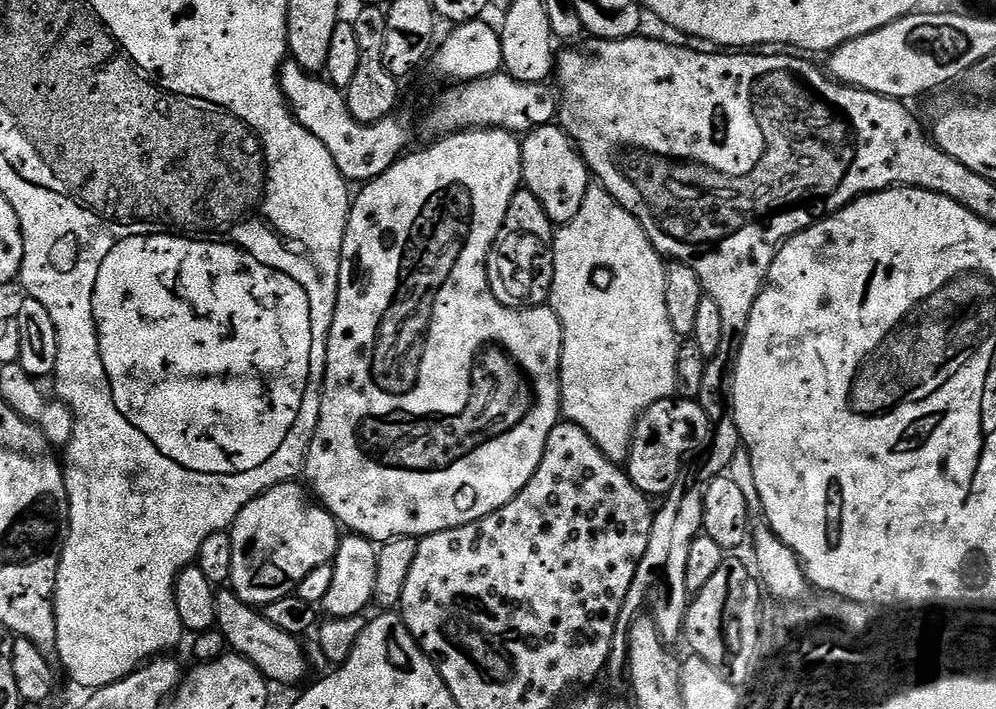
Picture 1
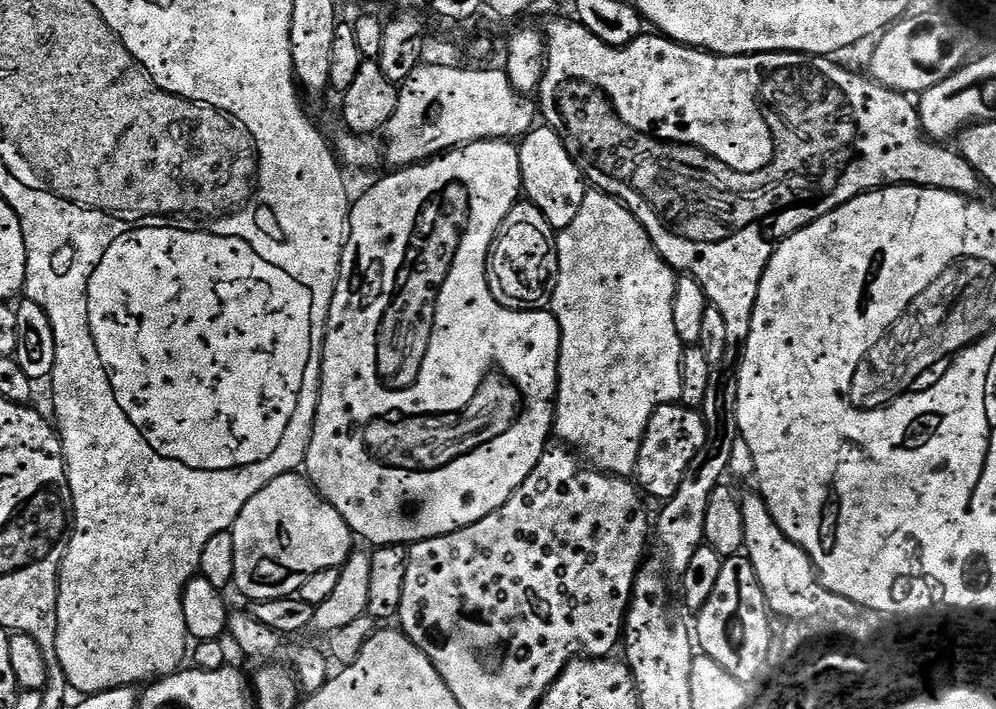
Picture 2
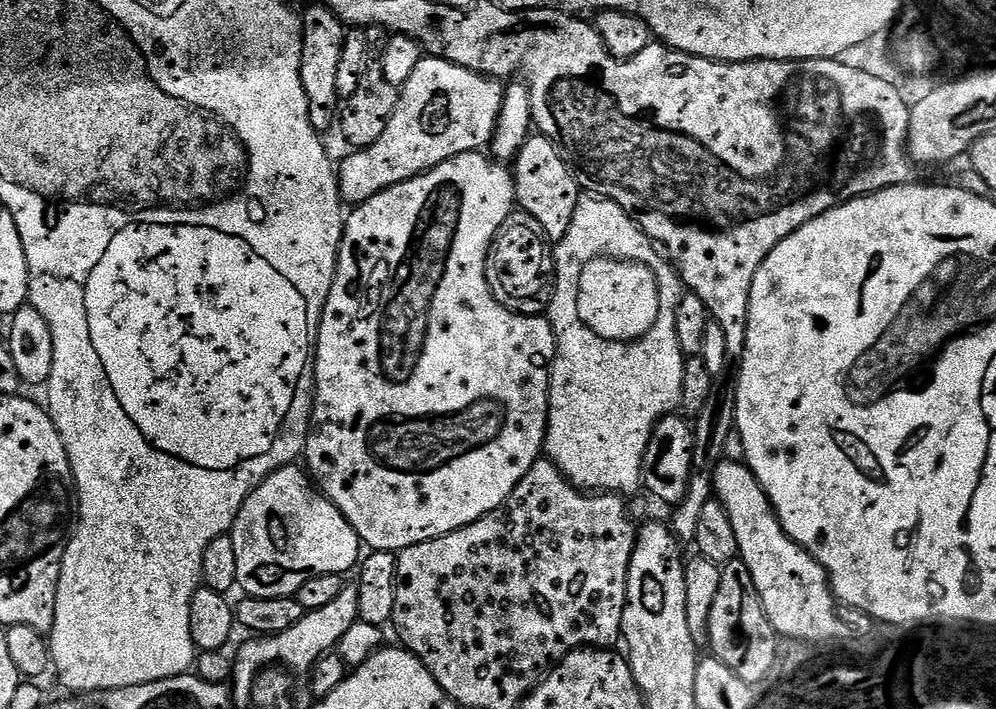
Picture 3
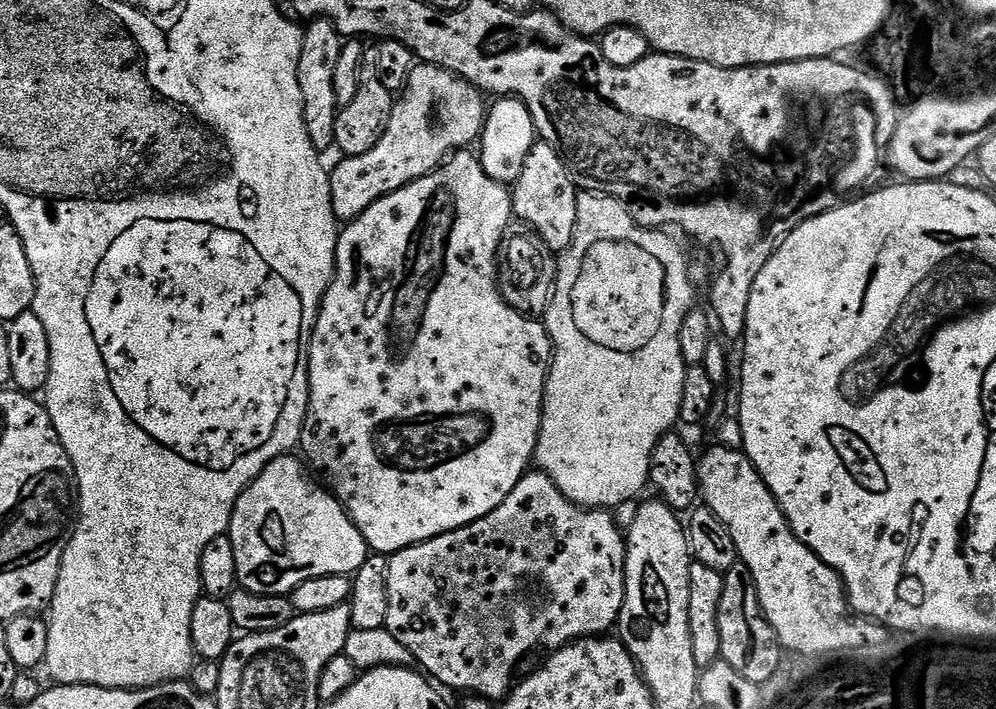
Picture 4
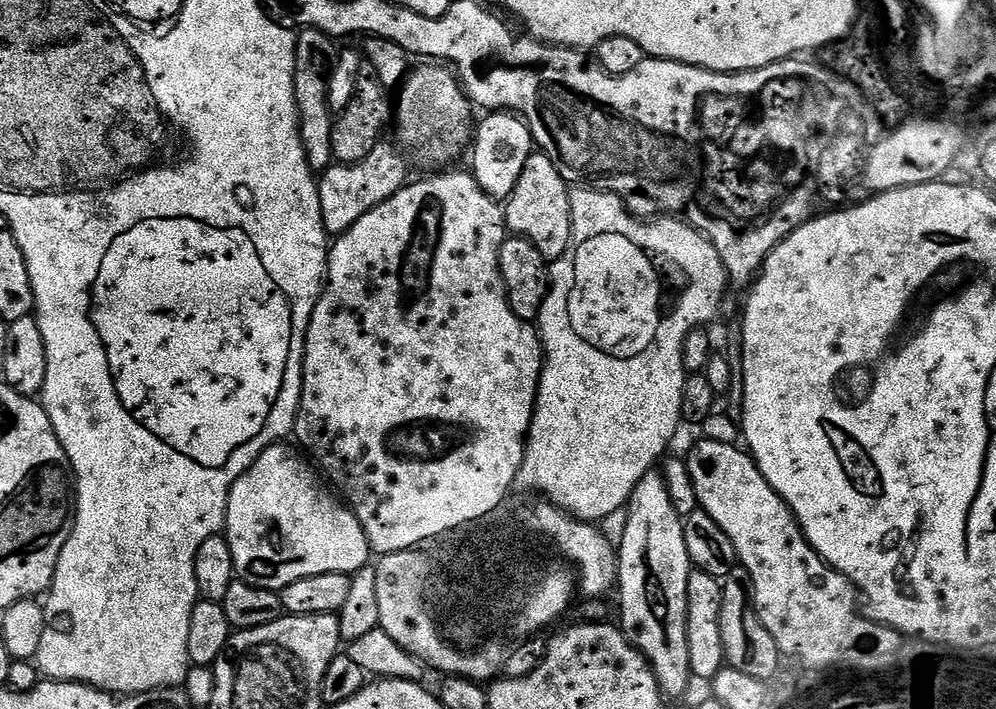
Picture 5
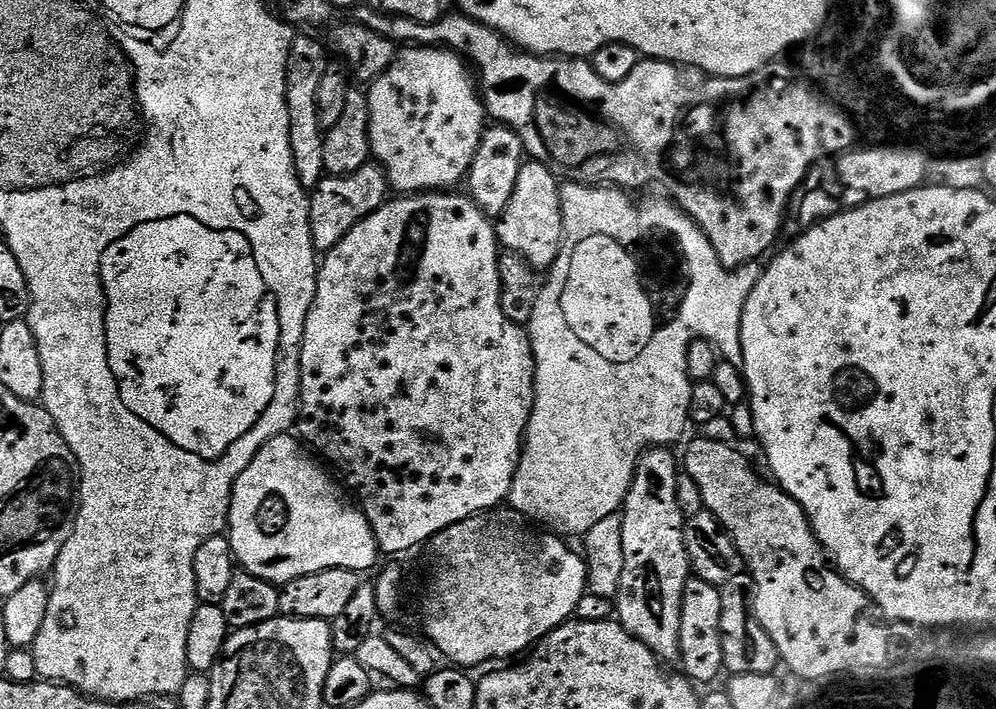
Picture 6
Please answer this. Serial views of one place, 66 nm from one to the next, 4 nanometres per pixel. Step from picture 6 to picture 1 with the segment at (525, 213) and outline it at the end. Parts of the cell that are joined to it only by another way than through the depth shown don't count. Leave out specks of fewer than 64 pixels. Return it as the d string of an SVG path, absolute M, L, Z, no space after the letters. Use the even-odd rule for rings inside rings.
M555 123L535 128L523 137L520 145L520 175L523 187L532 192L538 202L542 202L542 210L546 210L553 225L568 224L570 218L582 210L582 202L590 187L590 173L568 133Z

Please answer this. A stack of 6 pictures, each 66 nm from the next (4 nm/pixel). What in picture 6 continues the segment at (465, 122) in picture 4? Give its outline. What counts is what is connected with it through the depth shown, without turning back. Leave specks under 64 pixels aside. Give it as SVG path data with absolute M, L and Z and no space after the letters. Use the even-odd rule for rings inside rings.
M369 162L349 176L328 176L311 193L310 220L314 234L314 246L317 253L327 253L328 249L338 246L346 234L358 223L374 214L389 199L390 185L383 168L375 162Z

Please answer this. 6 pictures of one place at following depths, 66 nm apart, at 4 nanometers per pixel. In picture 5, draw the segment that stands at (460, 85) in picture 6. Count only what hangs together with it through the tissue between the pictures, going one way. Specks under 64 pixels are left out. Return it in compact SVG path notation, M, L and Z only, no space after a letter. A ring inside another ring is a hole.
M424 62L421 65L421 68L413 67L403 77L404 89L400 92L400 105L396 104L394 108L395 139L409 153L412 151L424 156L427 152L432 152L433 162L444 164L448 160L448 152L456 156L460 147L469 143L470 133L474 128L474 108L451 67L441 66L436 62ZM444 132L448 132L448 148L444 145Z

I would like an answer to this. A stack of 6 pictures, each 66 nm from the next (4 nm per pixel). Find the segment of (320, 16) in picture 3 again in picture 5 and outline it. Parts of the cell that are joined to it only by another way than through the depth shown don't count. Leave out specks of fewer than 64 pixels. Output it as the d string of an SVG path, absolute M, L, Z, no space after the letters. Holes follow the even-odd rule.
M305 28L296 37L296 69L294 70L294 94L300 115L300 137L306 150L308 165L313 173L323 174L331 168L332 159L332 126L334 114L328 105L328 74L330 65L337 55L333 37L322 34L313 28Z

